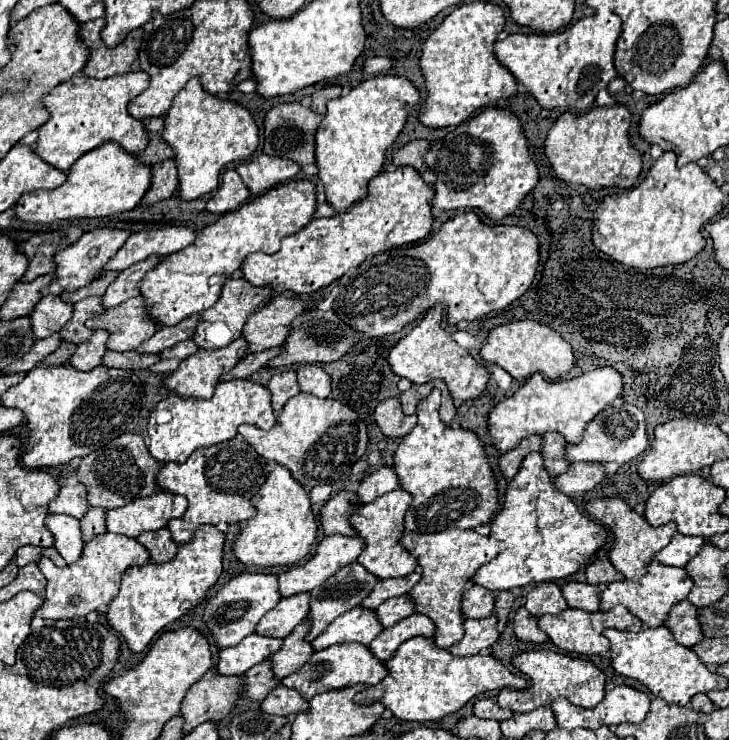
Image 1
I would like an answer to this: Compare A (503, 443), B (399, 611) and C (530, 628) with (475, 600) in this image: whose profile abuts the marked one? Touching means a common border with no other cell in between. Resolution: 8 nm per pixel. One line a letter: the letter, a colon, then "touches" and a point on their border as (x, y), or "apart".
A: apart
B: apart
C: apart

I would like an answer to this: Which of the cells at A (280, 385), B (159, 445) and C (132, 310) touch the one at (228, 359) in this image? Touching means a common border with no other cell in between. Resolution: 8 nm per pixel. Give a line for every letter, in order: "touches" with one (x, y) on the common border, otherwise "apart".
A: apart
B: touches (197, 396)
C: apart

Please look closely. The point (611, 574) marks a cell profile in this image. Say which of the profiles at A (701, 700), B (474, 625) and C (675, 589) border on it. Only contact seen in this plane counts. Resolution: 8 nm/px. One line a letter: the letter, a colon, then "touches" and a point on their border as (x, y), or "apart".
A: apart
B: apart
C: touches (614, 581)

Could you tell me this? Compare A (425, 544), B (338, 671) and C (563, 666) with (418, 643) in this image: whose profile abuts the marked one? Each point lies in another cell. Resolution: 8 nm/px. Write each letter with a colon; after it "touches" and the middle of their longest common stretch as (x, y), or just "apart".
A: touches (438, 645)
B: touches (384, 677)
C: touches (515, 689)

